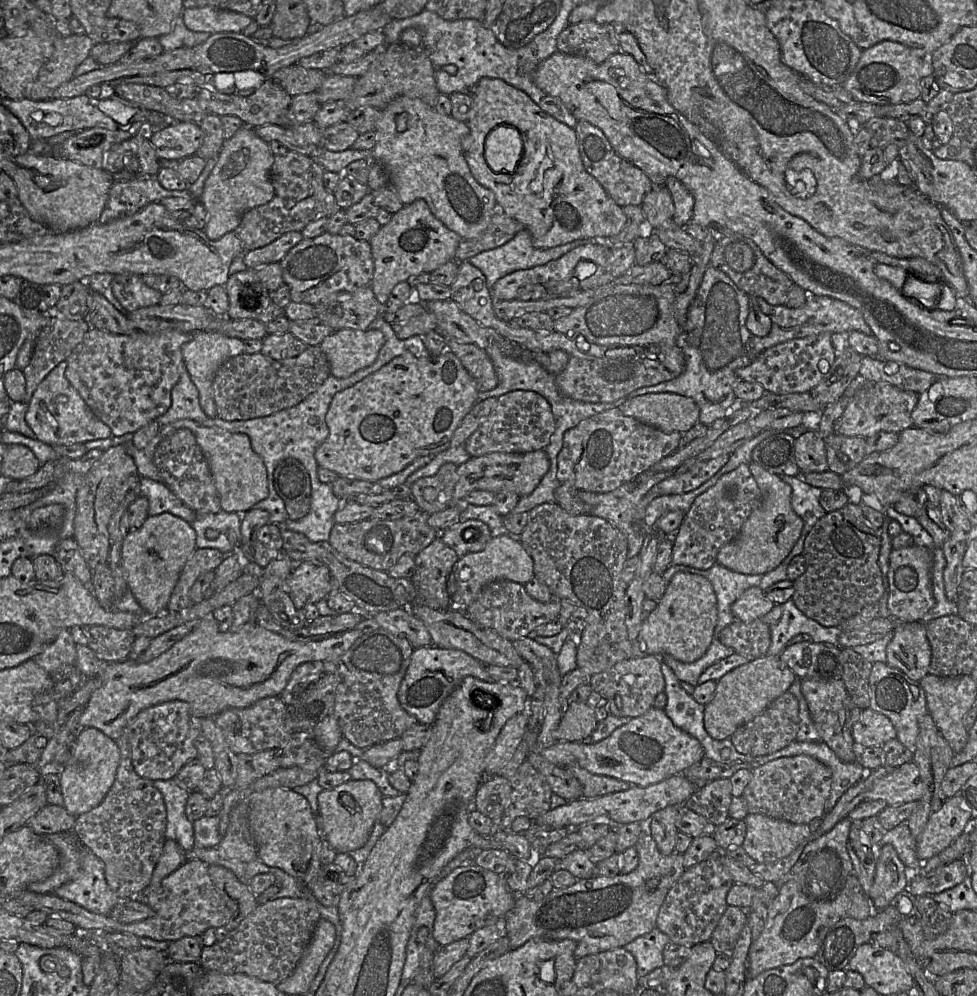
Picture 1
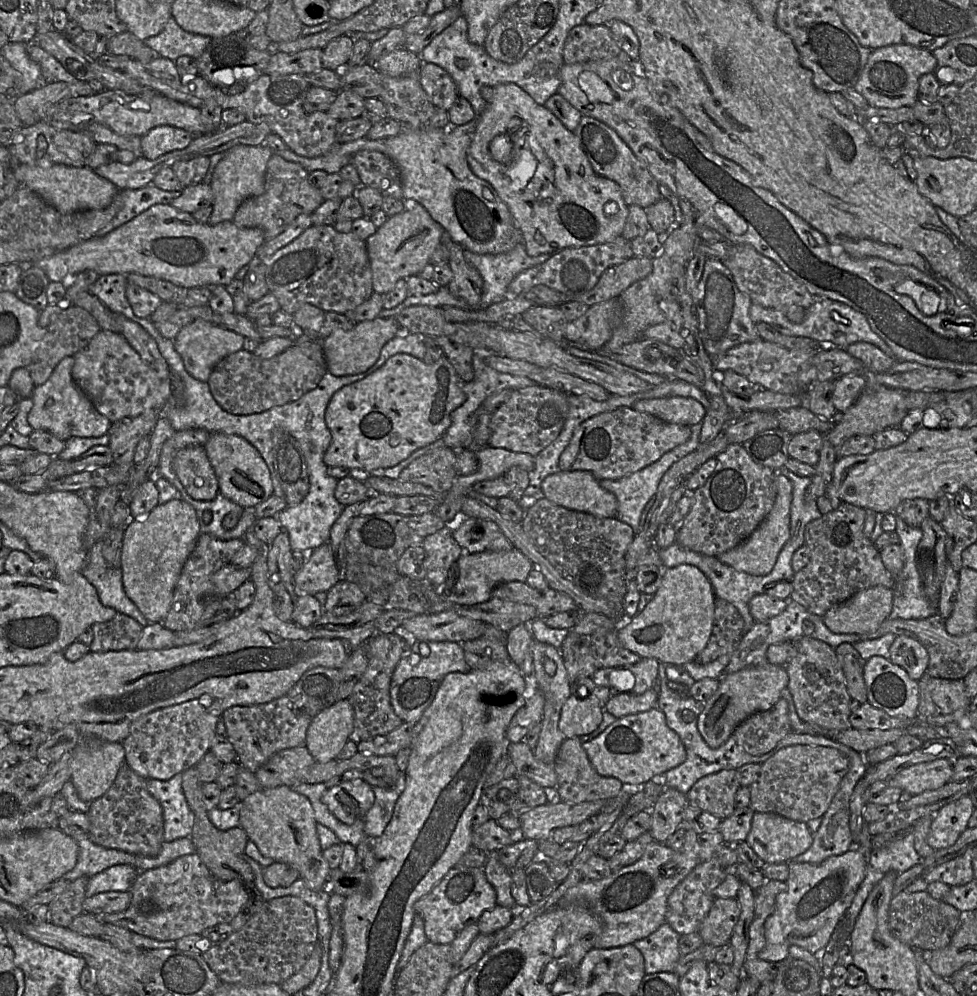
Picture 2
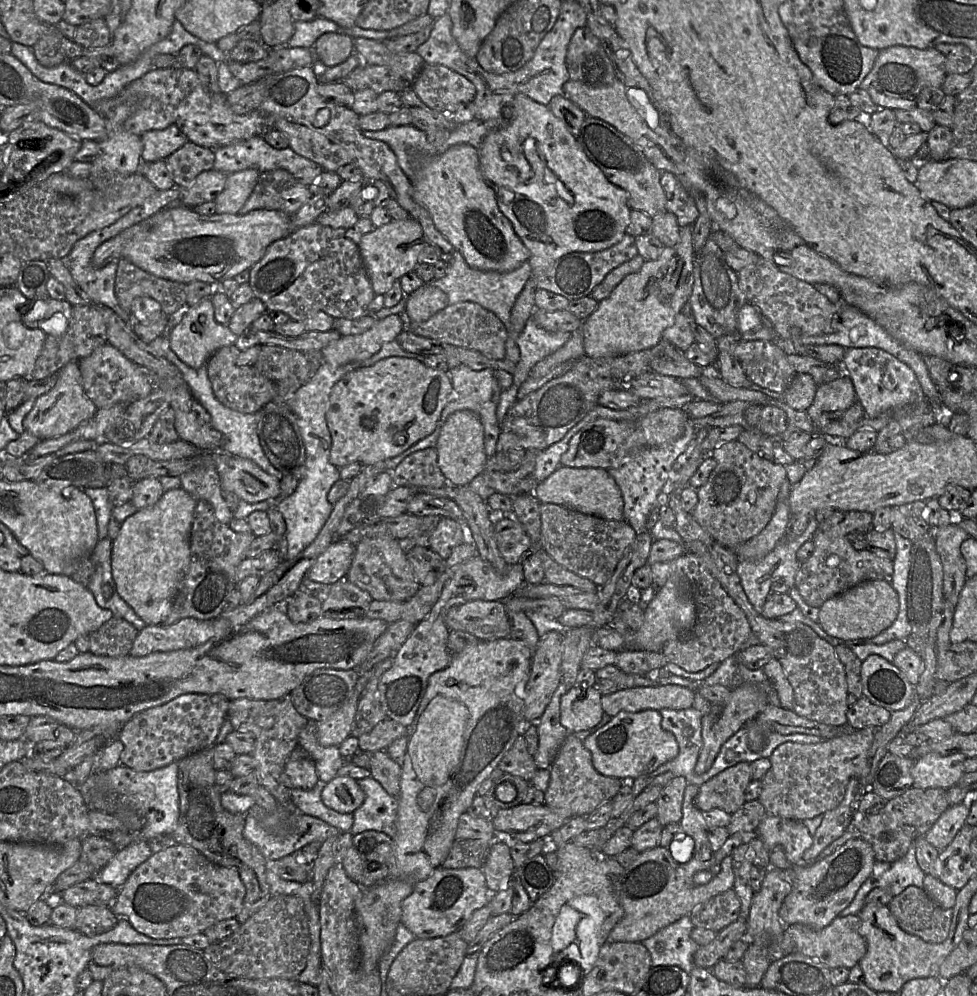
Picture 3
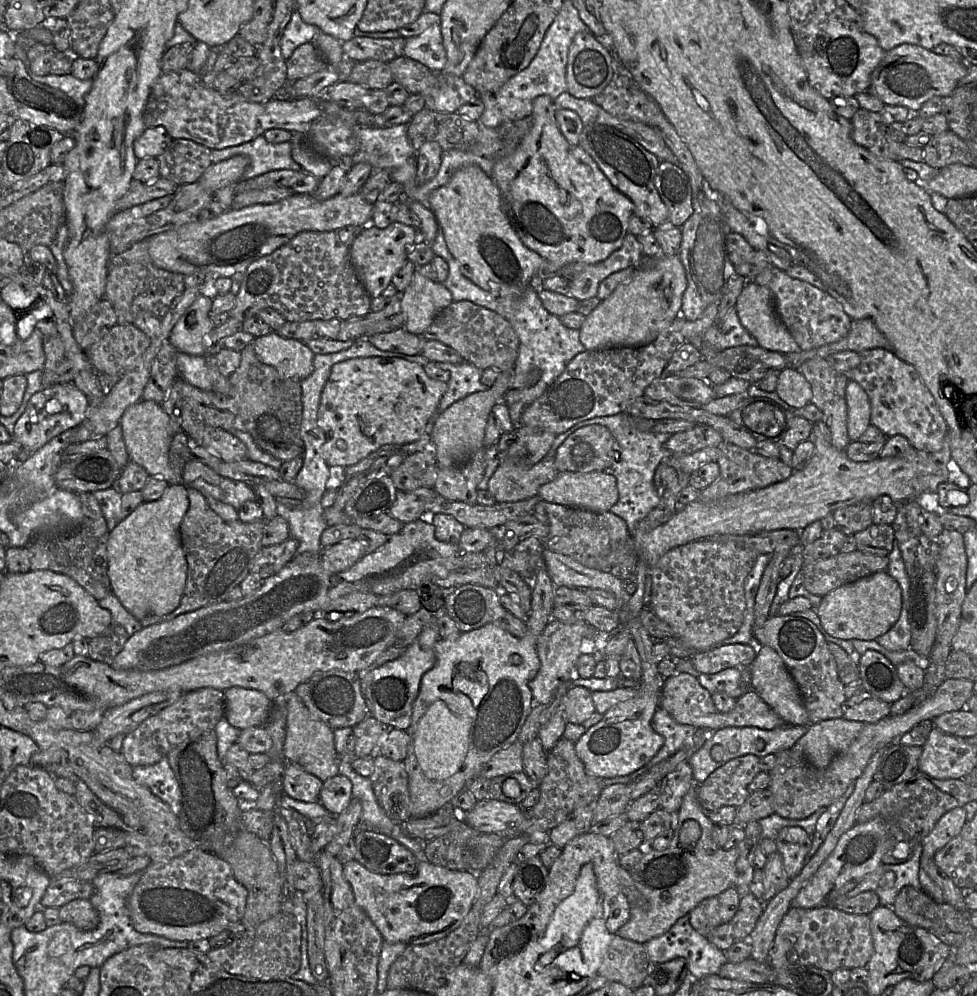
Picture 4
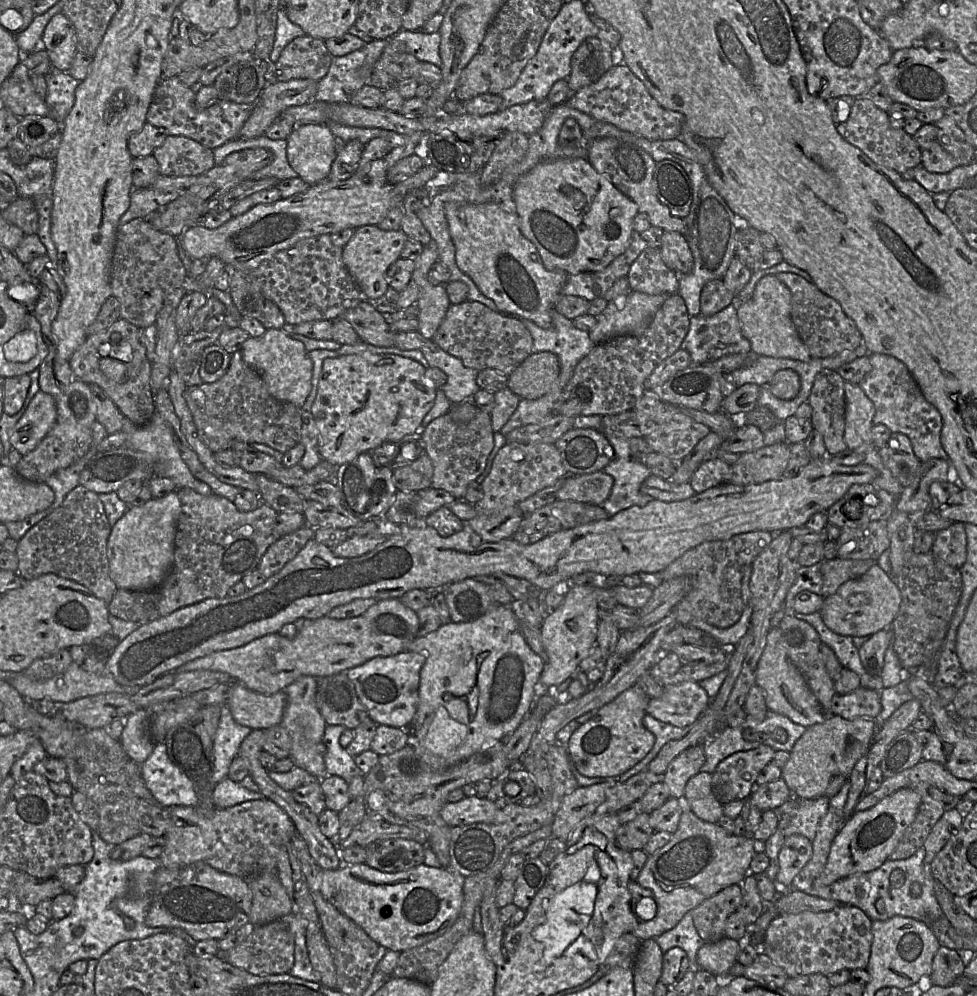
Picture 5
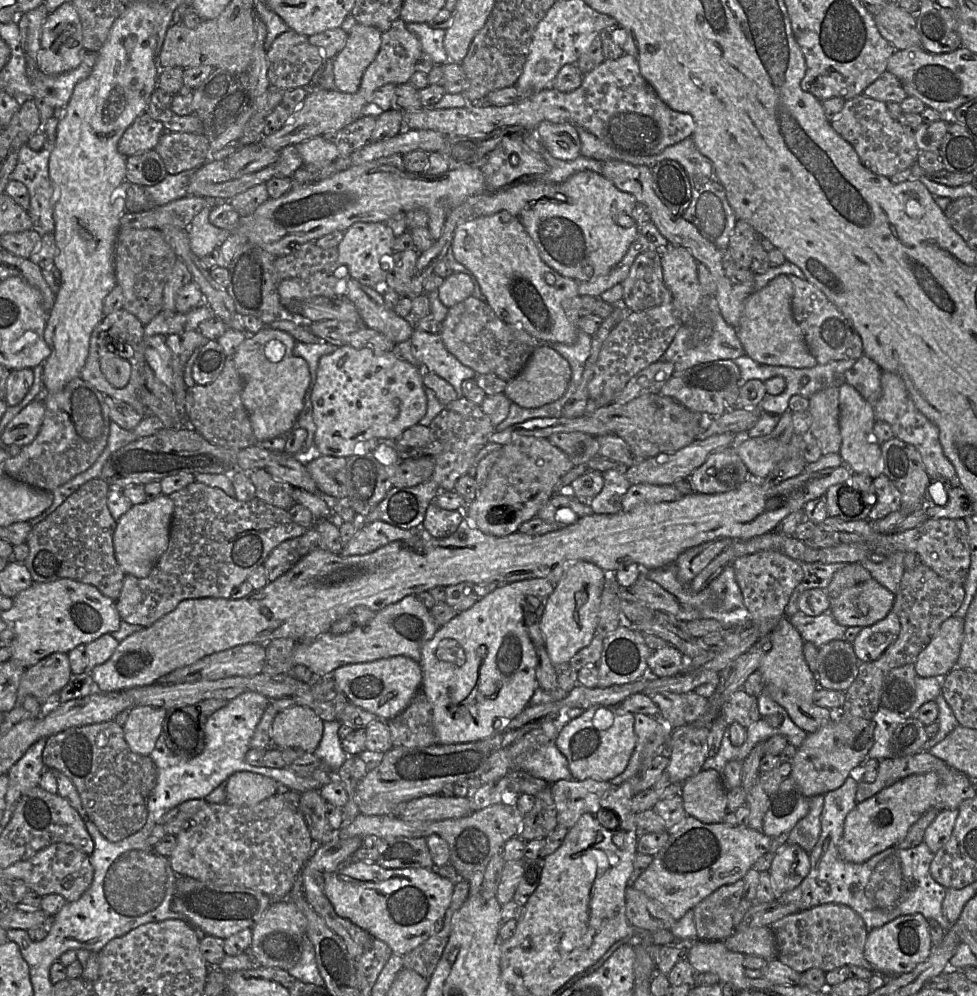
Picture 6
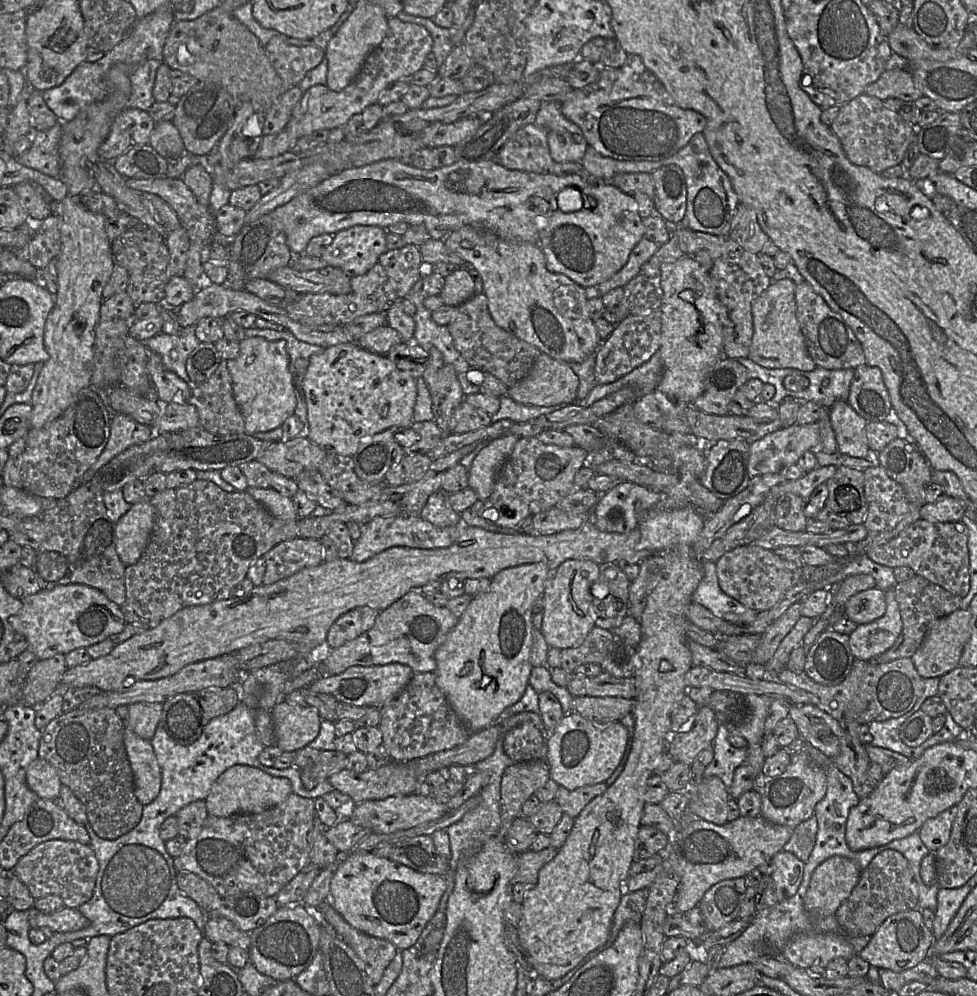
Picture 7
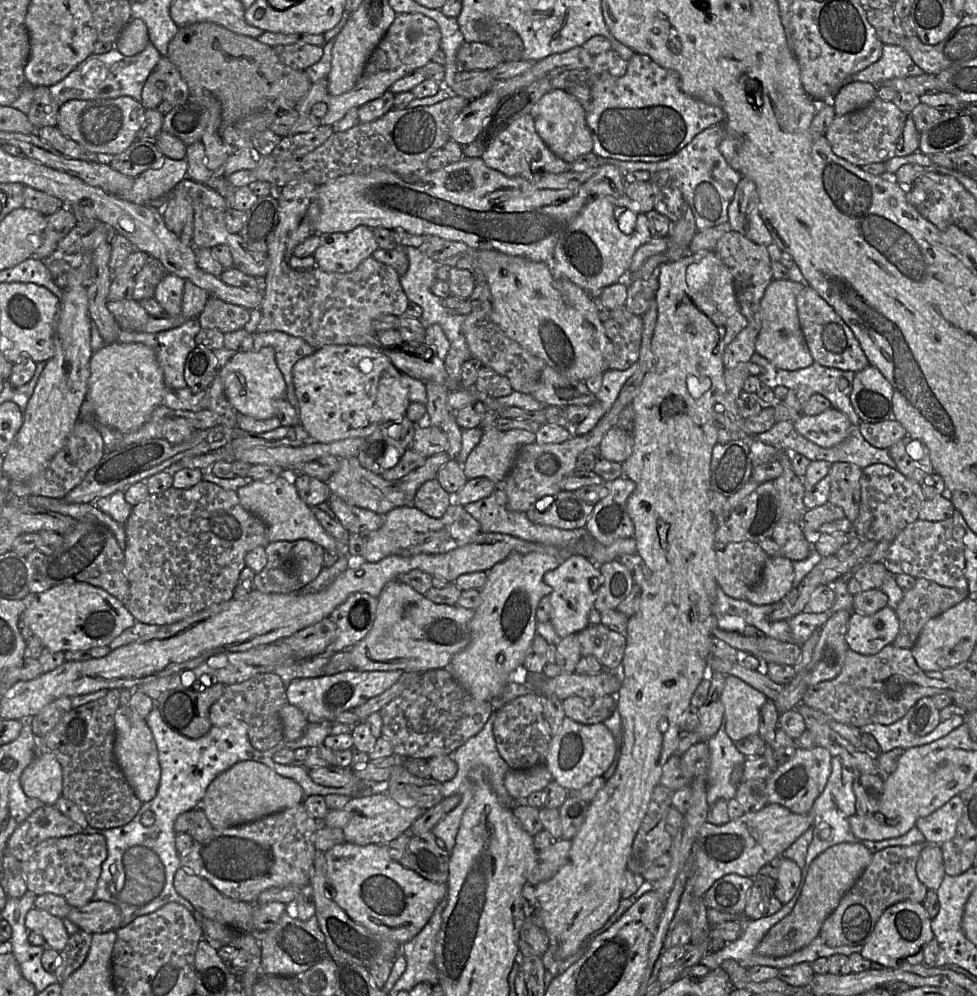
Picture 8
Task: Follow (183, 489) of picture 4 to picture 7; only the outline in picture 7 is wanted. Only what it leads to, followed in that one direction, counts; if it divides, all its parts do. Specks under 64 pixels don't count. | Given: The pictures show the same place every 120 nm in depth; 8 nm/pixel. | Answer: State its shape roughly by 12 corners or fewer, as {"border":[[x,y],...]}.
{"border":[[146,498],[116,523],[125,566],[146,548],[155,512]]}

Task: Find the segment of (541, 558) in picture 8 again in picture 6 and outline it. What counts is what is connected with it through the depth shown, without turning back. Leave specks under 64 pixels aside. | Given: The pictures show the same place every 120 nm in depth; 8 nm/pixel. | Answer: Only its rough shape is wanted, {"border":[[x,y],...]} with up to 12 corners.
{"border":[[505,584],[421,648],[438,744],[505,727],[538,688],[525,598]]}

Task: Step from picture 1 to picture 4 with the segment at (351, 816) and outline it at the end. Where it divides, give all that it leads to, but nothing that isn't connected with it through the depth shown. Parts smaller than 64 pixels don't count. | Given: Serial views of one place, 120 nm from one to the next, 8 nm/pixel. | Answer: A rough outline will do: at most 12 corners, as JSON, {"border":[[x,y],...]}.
{"border":[[337,774],[323,782],[319,802],[339,815],[352,799],[352,783]]}

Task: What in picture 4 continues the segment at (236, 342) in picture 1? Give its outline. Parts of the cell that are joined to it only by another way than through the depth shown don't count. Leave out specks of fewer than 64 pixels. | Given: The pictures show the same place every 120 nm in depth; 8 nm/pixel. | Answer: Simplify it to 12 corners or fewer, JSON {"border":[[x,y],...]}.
{"border":[[212,289],[201,293],[175,324],[169,342],[202,356],[215,328]]}

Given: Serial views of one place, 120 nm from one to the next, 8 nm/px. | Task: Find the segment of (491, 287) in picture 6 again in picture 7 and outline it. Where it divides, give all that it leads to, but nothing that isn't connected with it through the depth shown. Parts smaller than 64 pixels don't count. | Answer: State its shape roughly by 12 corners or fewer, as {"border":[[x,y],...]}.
{"border":[[471,226],[479,272],[497,326],[568,364],[602,341],[585,288],[539,245]]}

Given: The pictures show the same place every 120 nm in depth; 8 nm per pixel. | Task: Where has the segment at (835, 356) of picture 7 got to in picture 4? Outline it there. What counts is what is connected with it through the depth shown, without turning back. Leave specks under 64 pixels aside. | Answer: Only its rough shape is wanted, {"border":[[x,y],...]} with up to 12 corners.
{"border":[[772,265],[748,281],[771,291],[801,350],[848,335],[852,319],[826,291]]}

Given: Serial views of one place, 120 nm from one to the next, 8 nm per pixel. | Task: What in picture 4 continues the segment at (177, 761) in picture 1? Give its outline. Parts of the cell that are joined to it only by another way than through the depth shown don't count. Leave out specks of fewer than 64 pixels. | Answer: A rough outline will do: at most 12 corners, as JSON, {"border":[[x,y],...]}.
{"border":[[224,691],[184,692],[127,733],[133,767],[215,730]]}

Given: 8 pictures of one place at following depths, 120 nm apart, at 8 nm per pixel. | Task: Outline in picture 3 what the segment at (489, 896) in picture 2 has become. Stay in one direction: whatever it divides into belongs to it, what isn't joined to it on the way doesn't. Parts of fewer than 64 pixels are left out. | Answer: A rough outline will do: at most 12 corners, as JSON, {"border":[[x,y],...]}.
{"border":[[442,868],[401,904],[416,938],[458,931],[490,902],[480,868]]}

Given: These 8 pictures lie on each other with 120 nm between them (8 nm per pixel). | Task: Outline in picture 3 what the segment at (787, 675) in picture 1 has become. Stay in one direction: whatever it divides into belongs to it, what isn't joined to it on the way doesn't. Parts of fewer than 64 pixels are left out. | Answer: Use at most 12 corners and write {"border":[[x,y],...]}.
{"border":[[753,683],[731,690],[701,718],[695,773],[706,772],[727,739],[769,701]]}

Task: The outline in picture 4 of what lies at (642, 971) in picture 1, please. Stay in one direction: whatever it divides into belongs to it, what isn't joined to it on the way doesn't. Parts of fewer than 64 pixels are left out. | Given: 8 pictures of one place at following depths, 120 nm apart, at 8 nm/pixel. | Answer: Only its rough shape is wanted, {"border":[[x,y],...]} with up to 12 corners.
{"border":[[690,913],[646,942],[652,964],[683,957],[693,980],[728,962],[691,926]]}

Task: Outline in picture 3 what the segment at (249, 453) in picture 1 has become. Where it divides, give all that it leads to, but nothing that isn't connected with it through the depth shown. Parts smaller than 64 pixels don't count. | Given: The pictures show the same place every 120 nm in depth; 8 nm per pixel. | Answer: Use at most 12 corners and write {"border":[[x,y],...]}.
{"border":[[213,451],[223,490],[274,499],[280,480],[250,459]]}

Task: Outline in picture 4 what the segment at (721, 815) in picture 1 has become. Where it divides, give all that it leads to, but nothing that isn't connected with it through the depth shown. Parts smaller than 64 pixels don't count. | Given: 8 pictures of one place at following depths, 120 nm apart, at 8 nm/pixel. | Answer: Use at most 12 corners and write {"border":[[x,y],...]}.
{"border":[[760,758],[729,760],[697,787],[702,809],[740,807]]}

